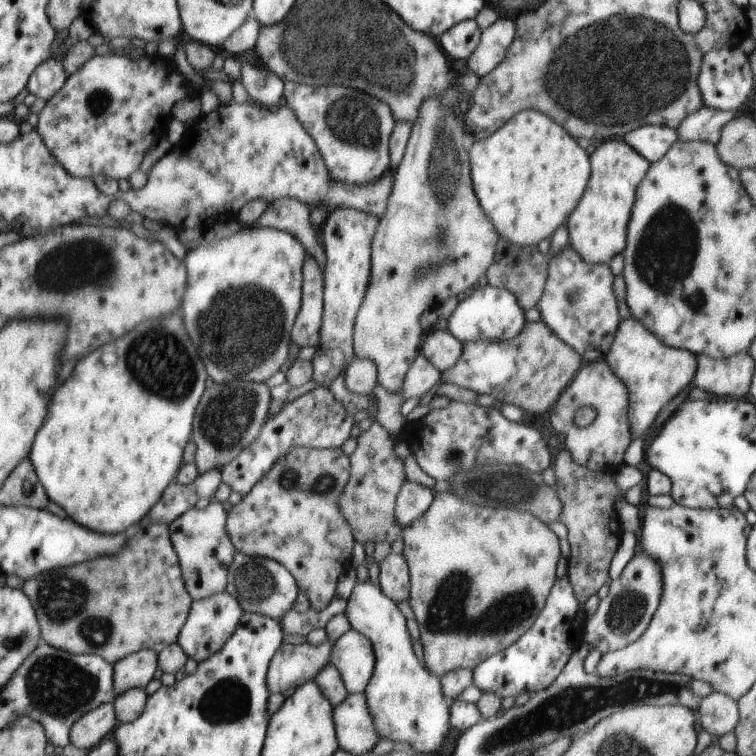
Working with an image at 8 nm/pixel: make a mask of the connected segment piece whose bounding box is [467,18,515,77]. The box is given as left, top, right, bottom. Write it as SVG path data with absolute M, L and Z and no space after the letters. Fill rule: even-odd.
M499 18L491 26L481 30L481 39L467 63L472 73L479 77L490 74L507 55L515 37L515 21Z

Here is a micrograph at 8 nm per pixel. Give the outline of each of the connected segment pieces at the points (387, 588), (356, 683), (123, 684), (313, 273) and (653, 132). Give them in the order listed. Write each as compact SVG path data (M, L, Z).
M391 552L379 562L379 587L388 598L400 603L409 600L409 566L406 559L401 555Z
M350 629L334 642L330 664L340 671L350 695L364 693L376 664L371 640Z
M142 649L113 664L113 687L116 696L131 688L145 689L158 670L157 652Z
M307 253L302 274L301 307L295 318L291 342L304 346L314 346L320 342L323 321L323 274L317 260Z
M644 125L635 128L623 139L652 164L670 150L670 147L679 140L679 136L675 128L666 125Z

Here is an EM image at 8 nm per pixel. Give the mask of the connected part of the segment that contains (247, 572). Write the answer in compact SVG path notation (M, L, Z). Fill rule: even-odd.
M237 551L229 566L226 591L237 599L242 612L258 613L278 621L293 608L300 590L295 578L279 562Z

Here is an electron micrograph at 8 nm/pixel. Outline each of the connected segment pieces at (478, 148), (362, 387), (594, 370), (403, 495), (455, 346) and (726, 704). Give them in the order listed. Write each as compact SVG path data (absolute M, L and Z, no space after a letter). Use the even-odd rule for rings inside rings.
M526 109L508 119L496 132L474 140L469 146L470 178L477 199L492 221L498 234L518 246L532 246L551 238L554 231L566 224L570 213L586 190L591 164L589 155L560 124L543 112Z
M355 356L345 370L345 390L369 396L378 386L377 366L368 359Z
M602 359L601 361L583 362L570 382L570 386L564 389L564 394L559 398L550 420L552 420L554 430L558 430L557 434L566 434L567 440L563 443L570 451L571 457L578 464L603 473L608 472L608 468L612 468L612 466L620 466L624 462L626 448L632 442L631 426L627 417L629 392L626 385L614 374L607 361ZM584 406L594 408L596 418L586 428L578 428L574 423L574 416ZM586 442L590 448L588 450L590 456L586 454Z
M408 480L404 481L395 502L398 524L404 528L420 518L430 508L434 497L434 490L427 486Z
M434 329L421 347L421 352L441 372L452 368L463 353L463 342L448 330Z
M712 691L708 696L701 699L695 712L697 713L698 729L707 730L712 736L721 737L727 732L734 731L739 721L737 701L731 696L718 691Z

